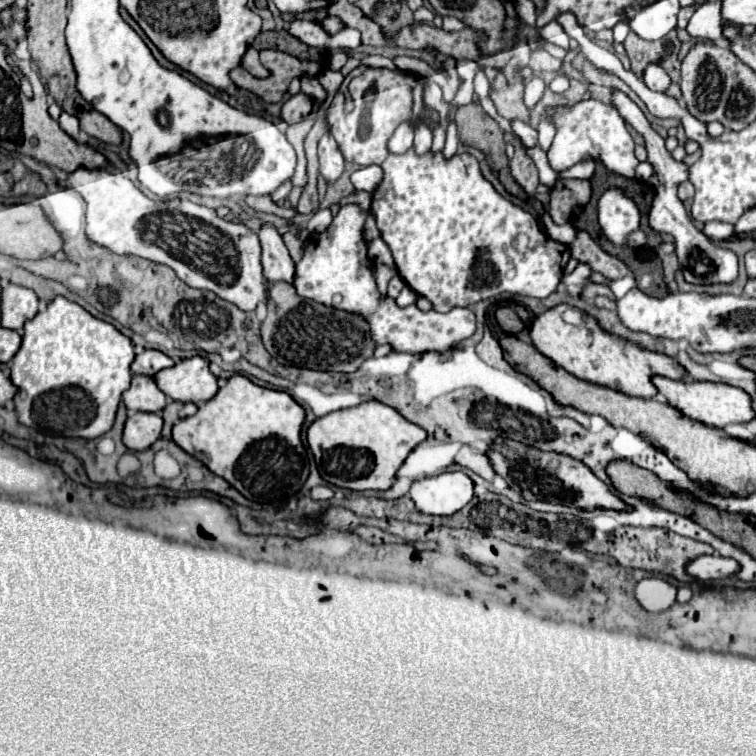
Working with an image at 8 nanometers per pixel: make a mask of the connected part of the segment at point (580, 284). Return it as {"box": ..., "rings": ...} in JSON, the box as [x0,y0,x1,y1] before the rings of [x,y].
{"box":[562,262,594,290],"rings":[[[580,262],[580,264],[574,268],[574,272],[566,274],[566,276],[562,278],[562,284],[564,284],[566,288],[578,288],[578,290],[582,290],[586,284],[592,282],[592,280],[590,280],[592,272],[594,272],[594,270],[590,270],[590,266],[586,266],[586,262]]]}

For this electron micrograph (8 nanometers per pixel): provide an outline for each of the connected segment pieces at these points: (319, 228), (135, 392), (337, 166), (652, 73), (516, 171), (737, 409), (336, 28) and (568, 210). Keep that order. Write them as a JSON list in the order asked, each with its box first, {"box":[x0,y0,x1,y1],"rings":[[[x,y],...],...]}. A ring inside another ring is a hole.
[{"box":[306,208,332,233],"rings":[[[324,208],[324,210],[318,210],[312,218],[310,218],[310,222],[306,224],[306,228],[311,232],[321,233],[328,226],[330,226],[330,222],[332,222],[332,212],[328,210],[328,208]]]},{"box":[122,374,166,412],"rings":[[[134,374],[130,388],[122,394],[122,402],[130,412],[156,412],[166,406],[166,394],[156,386],[154,378]]]},{"box":[318,134,344,182],"rings":[[[324,134],[318,142],[318,160],[320,160],[320,174],[326,178],[326,182],[338,180],[338,176],[344,172],[344,158],[338,150],[336,140],[330,134]]]},{"box":[642,64,670,92],"rings":[[[658,64],[646,66],[644,68],[644,74],[642,74],[642,80],[644,80],[644,84],[650,90],[658,90],[658,92],[664,92],[670,86],[670,76]]]},{"box":[510,144,540,196],"rings":[[[514,144],[516,148],[516,156],[510,162],[510,172],[514,176],[514,180],[532,196],[536,192],[536,188],[540,186],[540,178],[538,178],[538,170],[534,166],[534,162],[526,156],[526,150],[522,144]]]},{"box":[652,376,754,428],"rings":[[[654,376],[652,382],[658,388],[658,392],[668,400],[670,406],[674,406],[688,418],[702,422],[706,426],[724,428],[726,424],[742,424],[742,422],[750,422],[754,418],[754,412],[750,408],[750,398],[740,388],[734,388],[734,386],[728,386],[722,382],[698,382],[698,380],[684,382],[684,380],[670,380],[670,378],[662,378],[662,376]]]},{"box":[322,16,344,34],"rings":[[[326,16],[326,18],[322,20],[322,28],[324,28],[328,34],[336,34],[336,32],[340,32],[344,26],[342,26],[342,20],[340,20],[338,16]]]},{"box":[548,180,590,224],"rings":[[[556,180],[548,212],[556,224],[566,224],[572,218],[574,206],[584,206],[588,200],[590,180]]]}]

